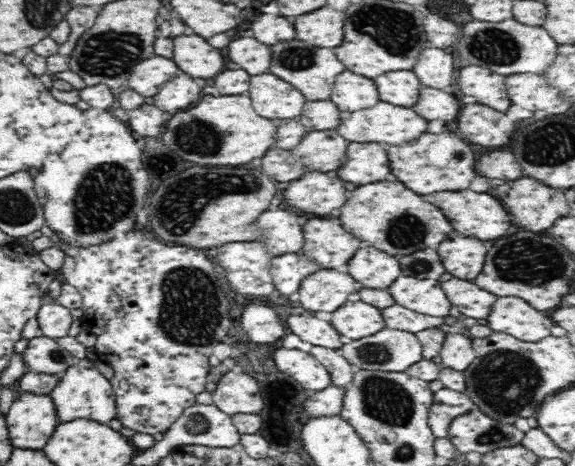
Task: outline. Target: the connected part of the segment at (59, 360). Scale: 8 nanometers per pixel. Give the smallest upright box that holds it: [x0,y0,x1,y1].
[23,337,77,376]

